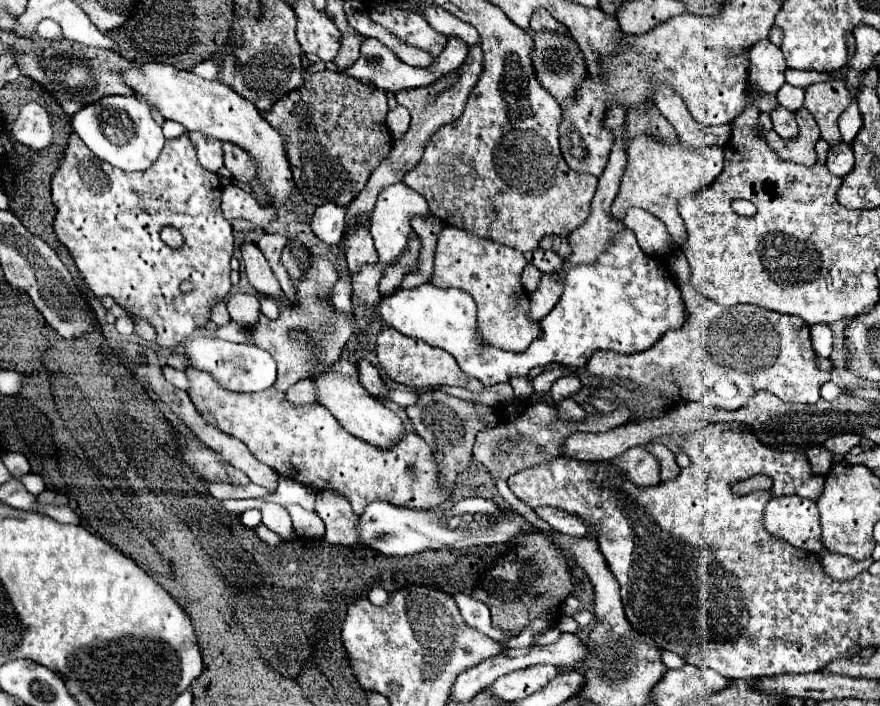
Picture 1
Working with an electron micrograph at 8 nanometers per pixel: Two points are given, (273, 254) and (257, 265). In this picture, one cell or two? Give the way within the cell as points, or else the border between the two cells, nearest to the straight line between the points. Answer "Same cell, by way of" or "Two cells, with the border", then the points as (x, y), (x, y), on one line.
Two cells, with the border (255, 242), (263, 256), (267, 259), (267, 262), (269, 262), (271, 270), (275, 273), (285, 298)

